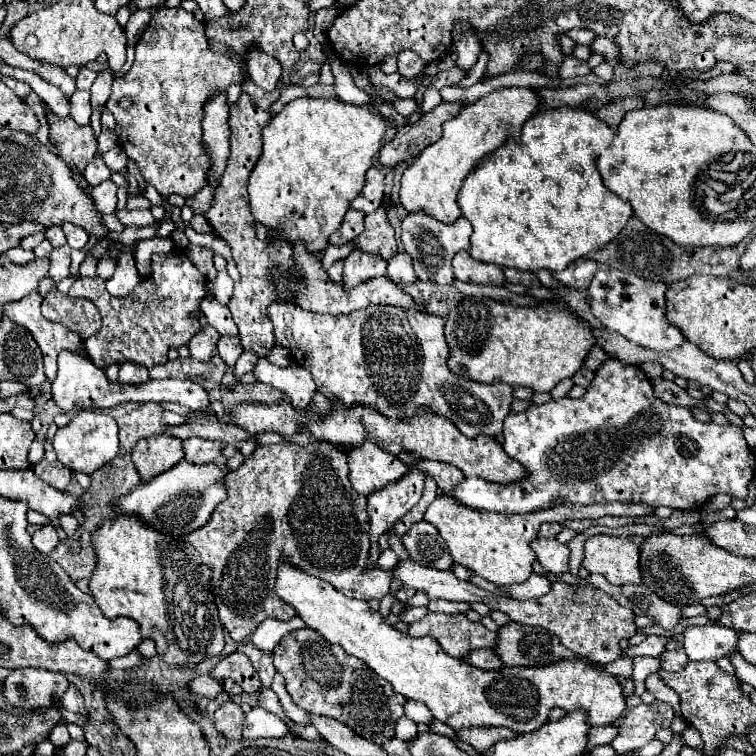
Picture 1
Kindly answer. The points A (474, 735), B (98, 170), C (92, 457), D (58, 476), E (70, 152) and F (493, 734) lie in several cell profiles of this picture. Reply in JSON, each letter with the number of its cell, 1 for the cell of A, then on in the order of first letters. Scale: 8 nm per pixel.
{"A":1,"B":2,"C":3,"D":4,"E":5,"F":1}

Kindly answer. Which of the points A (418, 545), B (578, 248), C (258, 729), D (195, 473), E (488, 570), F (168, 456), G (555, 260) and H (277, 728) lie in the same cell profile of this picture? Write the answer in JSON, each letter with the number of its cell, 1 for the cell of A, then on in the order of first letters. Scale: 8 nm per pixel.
{"A":1,"B":2,"C":3,"D":4,"E":5,"F":6,"G":2,"H":3}

